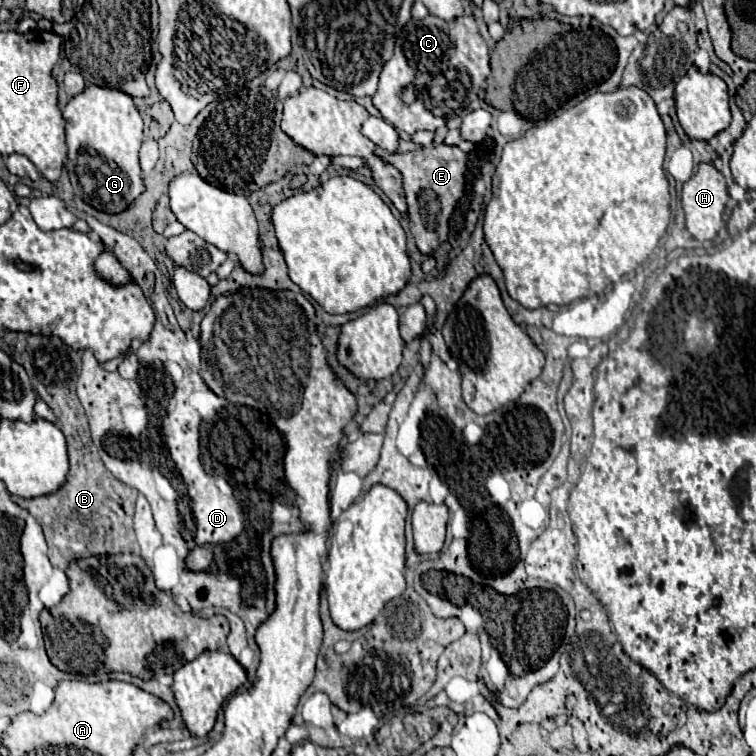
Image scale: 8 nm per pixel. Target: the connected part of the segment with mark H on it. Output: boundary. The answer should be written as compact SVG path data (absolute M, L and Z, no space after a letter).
M700 163L698 171L692 175L690 181L684 183L682 189L682 207L686 215L686 229L698 239L698 241L710 241L716 237L718 229L724 225L722 223L722 213L726 209L730 195L726 187L724 175L710 163Z

